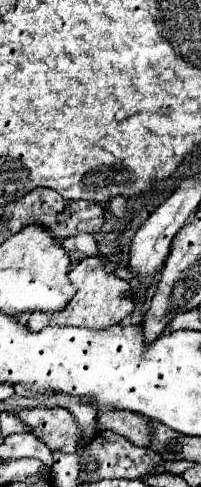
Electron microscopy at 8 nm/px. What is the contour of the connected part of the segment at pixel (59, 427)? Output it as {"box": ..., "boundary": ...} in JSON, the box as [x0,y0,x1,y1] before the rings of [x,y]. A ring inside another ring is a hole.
{"box":[18,409,80,453],"boundary":[[[26,409],[18,415],[30,429],[34,435],[38,435],[52,451],[60,449],[64,453],[74,453],[78,439],[80,439],[80,429],[72,417],[72,413],[68,409]]]}

